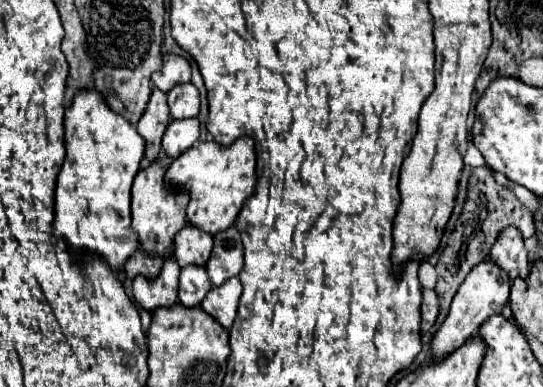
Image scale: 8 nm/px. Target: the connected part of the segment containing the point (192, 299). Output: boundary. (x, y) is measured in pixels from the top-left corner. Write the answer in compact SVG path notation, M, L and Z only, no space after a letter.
M188 265L180 271L178 301L186 307L196 307L202 303L204 295L212 289L208 273L200 265Z

